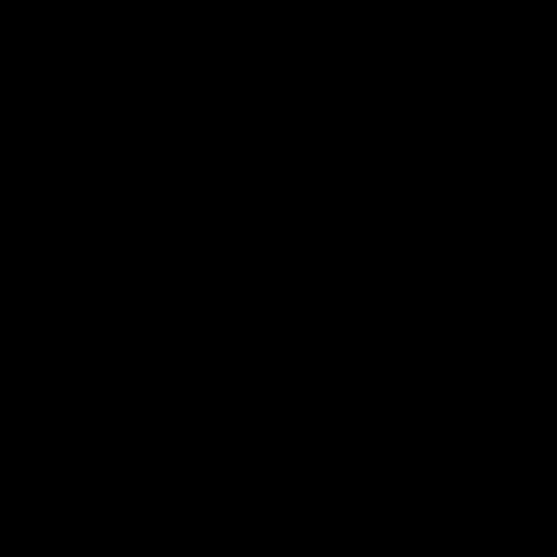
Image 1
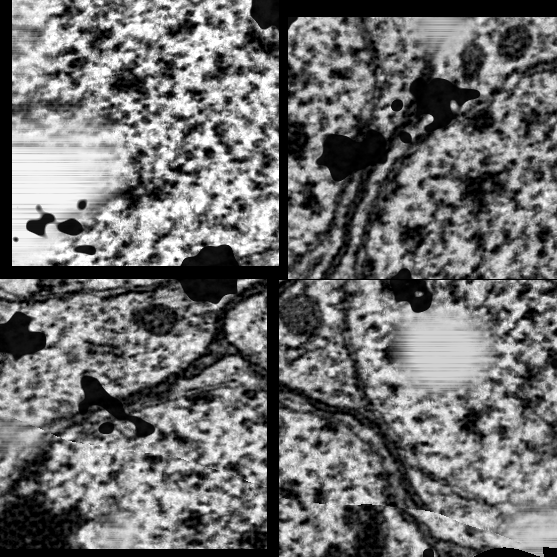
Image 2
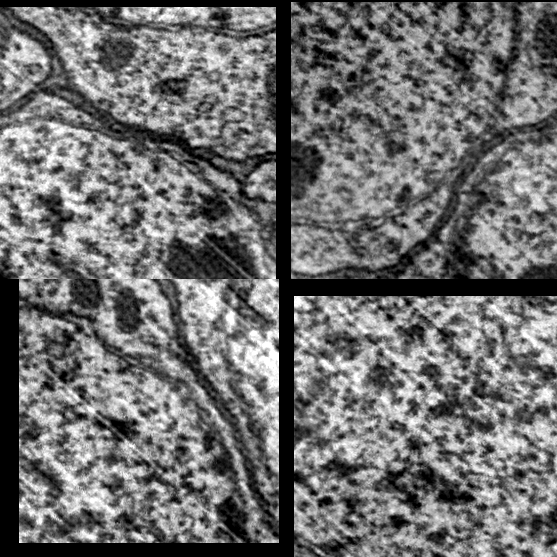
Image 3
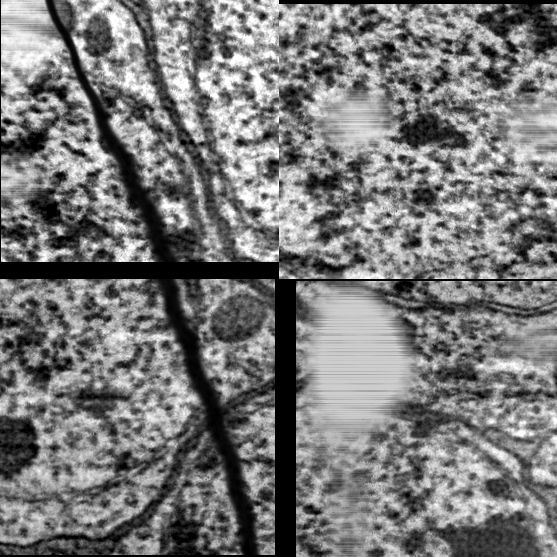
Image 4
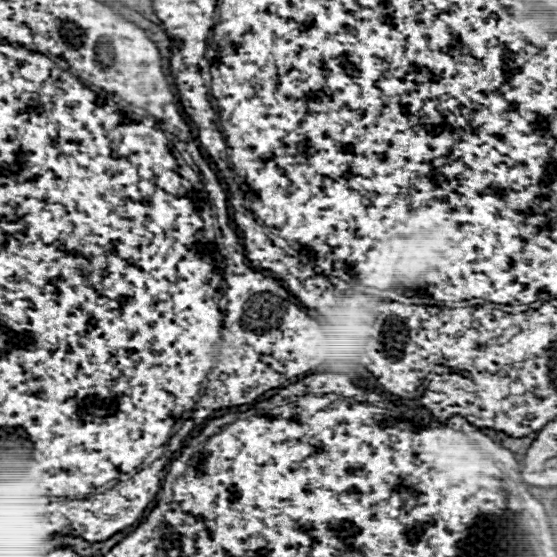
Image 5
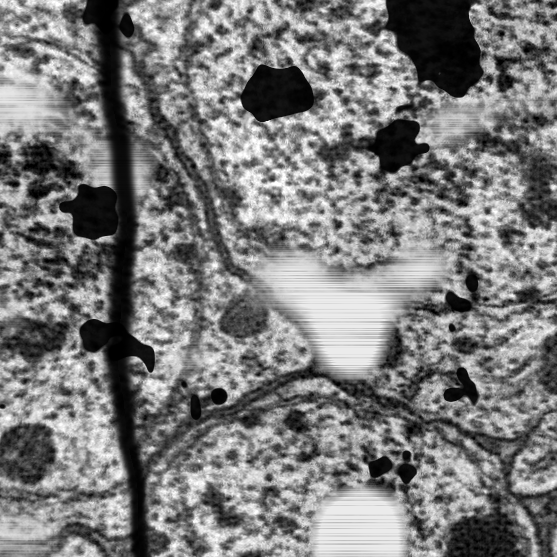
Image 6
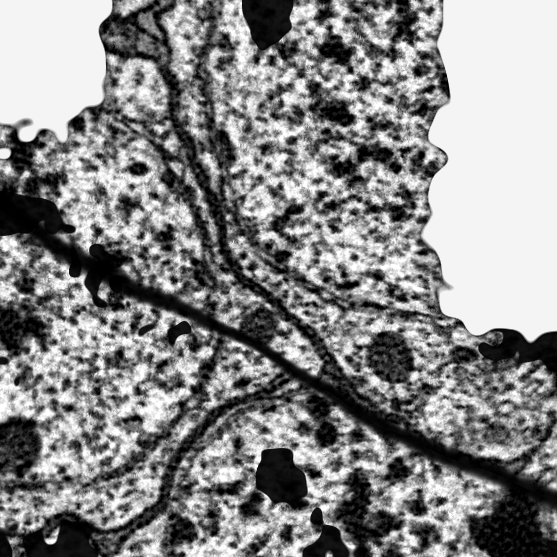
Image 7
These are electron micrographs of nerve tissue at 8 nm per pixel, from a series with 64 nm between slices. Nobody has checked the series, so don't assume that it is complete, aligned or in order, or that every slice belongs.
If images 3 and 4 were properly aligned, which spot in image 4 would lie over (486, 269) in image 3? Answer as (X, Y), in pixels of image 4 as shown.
(211, 537)

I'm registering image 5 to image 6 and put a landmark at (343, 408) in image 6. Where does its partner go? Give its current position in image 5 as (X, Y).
(353, 407)

